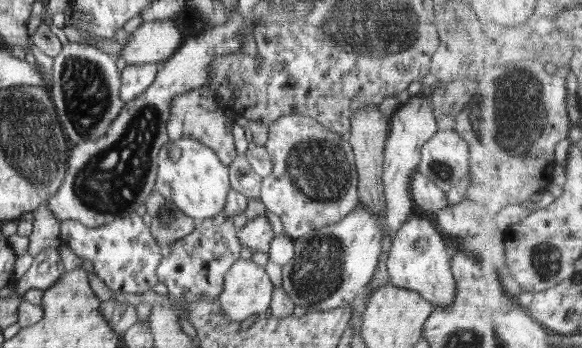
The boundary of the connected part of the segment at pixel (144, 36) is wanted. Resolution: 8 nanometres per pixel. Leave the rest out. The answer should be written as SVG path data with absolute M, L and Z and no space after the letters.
M173 19L143 21L125 42L121 58L133 66L164 62L184 40Z

